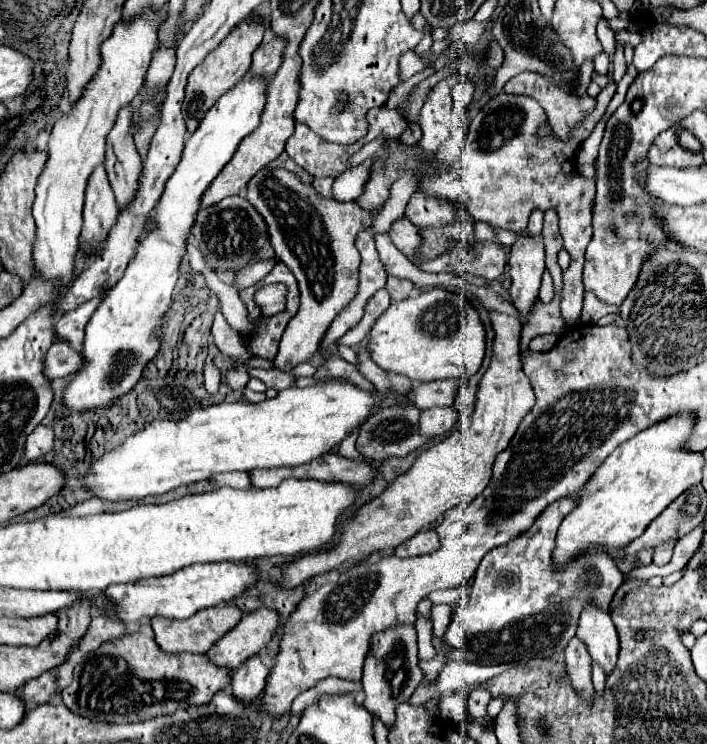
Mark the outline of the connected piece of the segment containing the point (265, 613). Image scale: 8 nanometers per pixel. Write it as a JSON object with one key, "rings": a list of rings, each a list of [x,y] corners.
{"rings":[[[260,608],[252,614],[244,614],[242,620],[206,652],[206,656],[220,668],[236,670],[248,656],[264,650],[276,632],[276,626],[278,614],[274,610]]]}

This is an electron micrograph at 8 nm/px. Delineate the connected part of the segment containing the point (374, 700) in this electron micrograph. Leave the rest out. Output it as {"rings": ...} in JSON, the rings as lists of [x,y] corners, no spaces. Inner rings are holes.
{"rings":[[[396,624],[388,630],[382,630],[372,636],[370,654],[364,662],[362,686],[364,686],[364,708],[376,714],[388,728],[394,724],[394,710],[398,704],[406,702],[418,684],[424,680],[424,674],[418,666],[418,648],[416,648],[416,628],[414,624]]]}

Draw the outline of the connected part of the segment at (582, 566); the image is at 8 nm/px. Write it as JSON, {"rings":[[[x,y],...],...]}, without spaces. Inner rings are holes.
{"rings":[[[572,496],[550,504],[528,532],[484,556],[474,574],[470,596],[454,606],[452,622],[444,634],[446,644],[462,650],[470,662],[478,664],[550,658],[562,652],[576,634],[580,608],[588,600],[608,610],[614,592],[624,582],[612,556],[596,550],[570,562],[564,572],[554,570],[552,550],[556,532],[572,504],[576,504]]]}

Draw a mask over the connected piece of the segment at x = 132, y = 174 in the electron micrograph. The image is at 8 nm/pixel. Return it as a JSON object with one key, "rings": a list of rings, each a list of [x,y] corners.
{"rings":[[[128,106],[118,112],[116,124],[106,136],[104,164],[108,168],[108,178],[116,194],[116,202],[120,208],[124,208],[124,204],[132,200],[132,192],[136,192],[136,180],[140,180],[142,164],[132,138],[132,110]]]}

